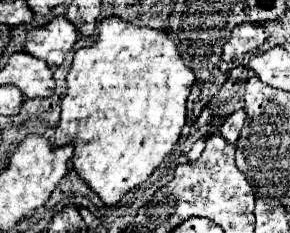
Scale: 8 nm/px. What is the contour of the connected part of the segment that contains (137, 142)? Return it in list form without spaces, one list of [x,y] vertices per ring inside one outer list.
[[[110,17],[98,27],[98,41],[74,53],[66,81],[68,89],[60,105],[62,117],[52,147],[74,145],[72,167],[102,199],[104,207],[114,207],[130,189],[144,183],[176,145],[186,123],[186,97],[194,83],[194,71],[184,65],[174,39],[166,31],[136,27],[118,17]]]

